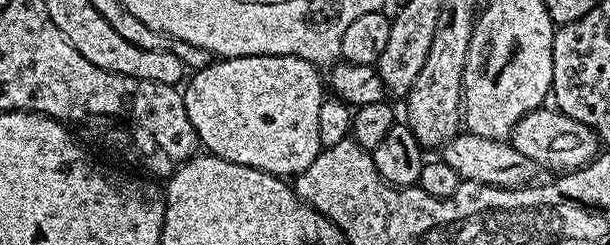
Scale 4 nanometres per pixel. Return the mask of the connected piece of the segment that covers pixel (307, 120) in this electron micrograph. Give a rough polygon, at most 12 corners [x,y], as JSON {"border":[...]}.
{"border":[[290,54],[210,61],[183,90],[198,143],[268,174],[323,149],[327,94]]}

